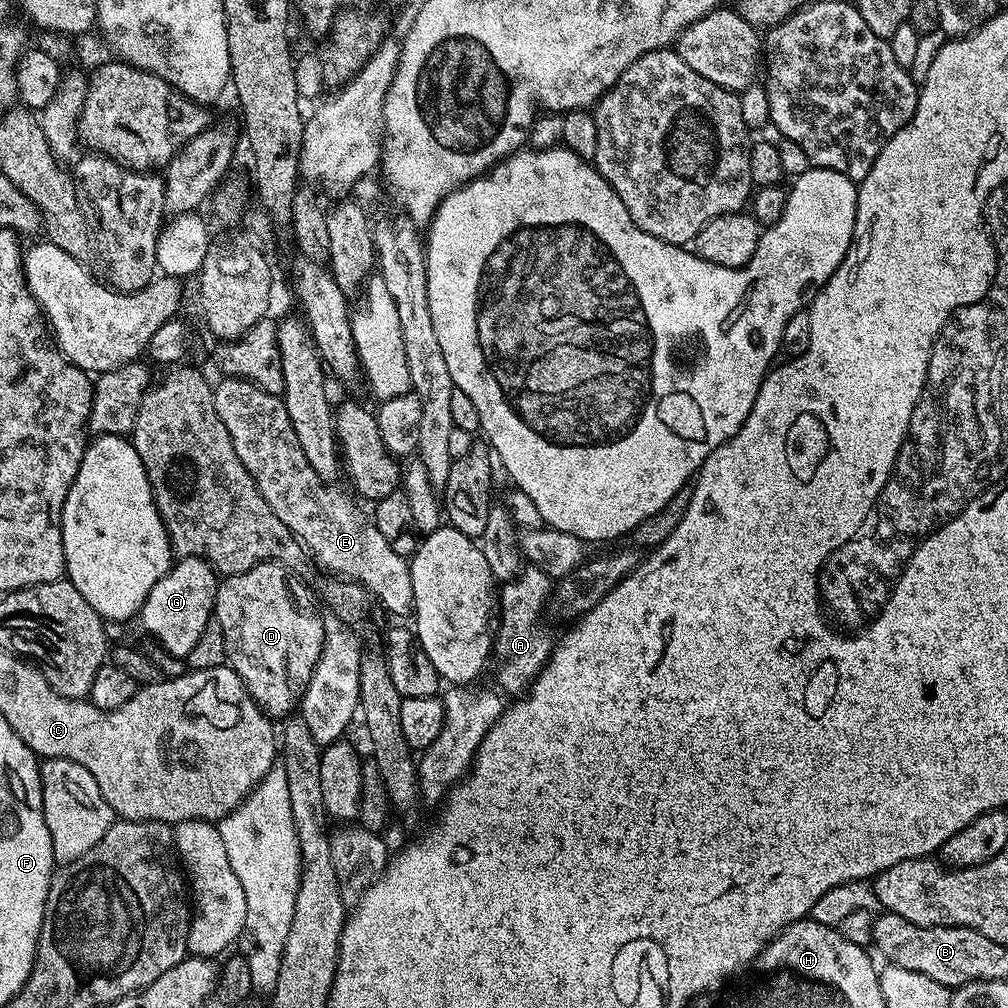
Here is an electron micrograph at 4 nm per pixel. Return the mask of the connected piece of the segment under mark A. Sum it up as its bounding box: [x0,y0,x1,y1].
[494,566,554,698]

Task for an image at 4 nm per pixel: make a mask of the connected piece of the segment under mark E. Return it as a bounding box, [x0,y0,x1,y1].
[214,376,413,617]

